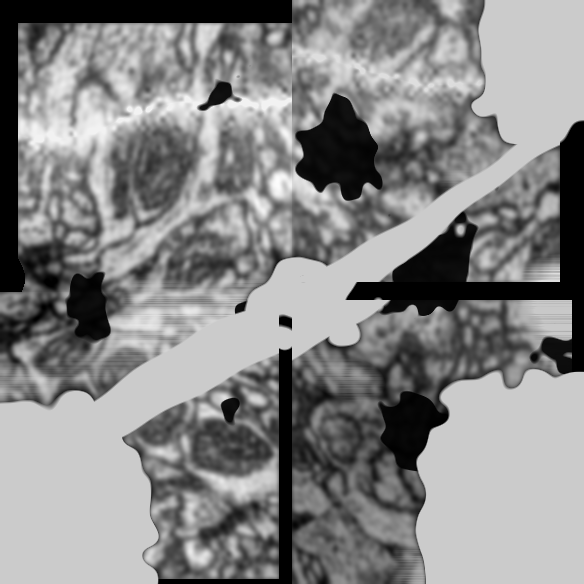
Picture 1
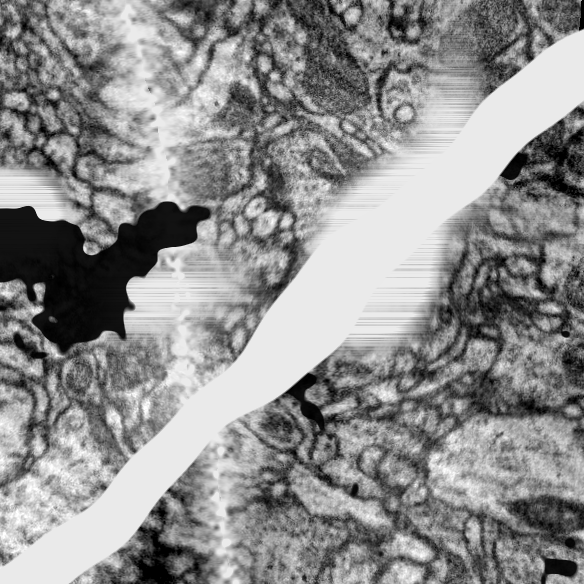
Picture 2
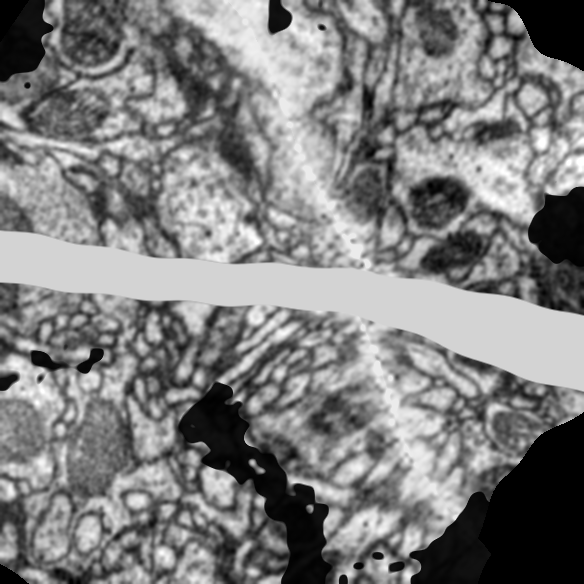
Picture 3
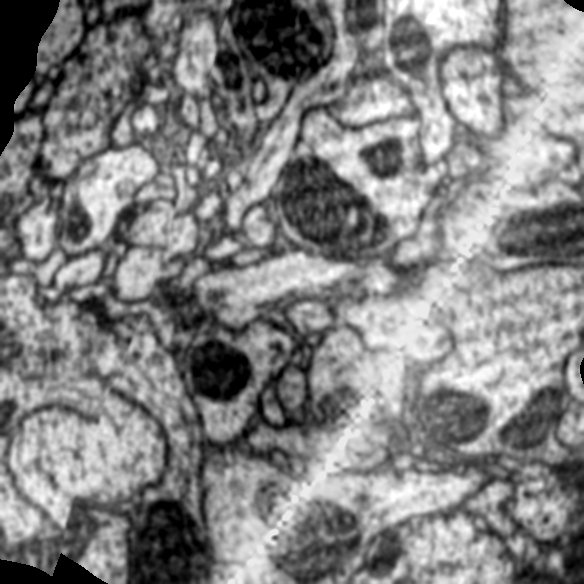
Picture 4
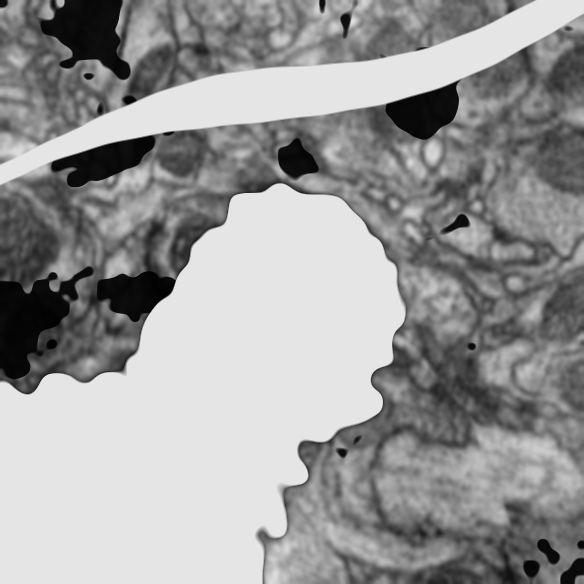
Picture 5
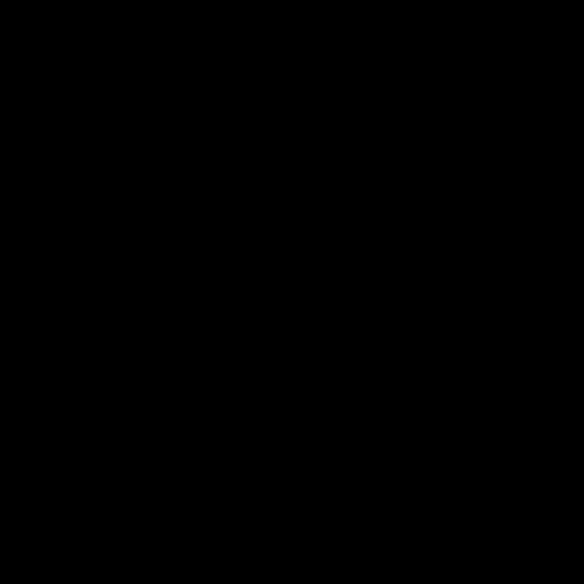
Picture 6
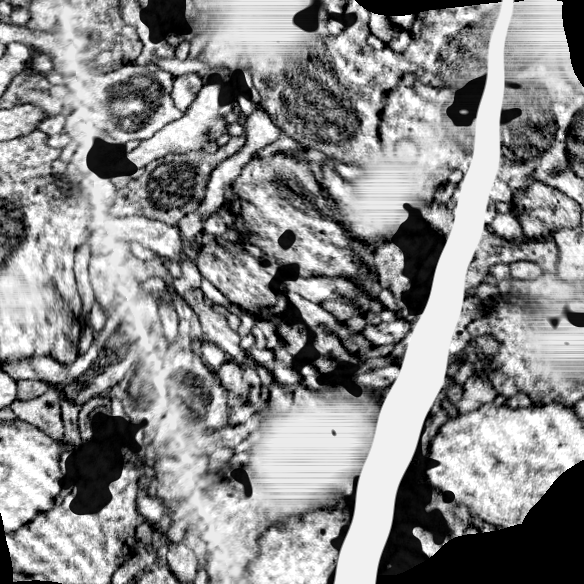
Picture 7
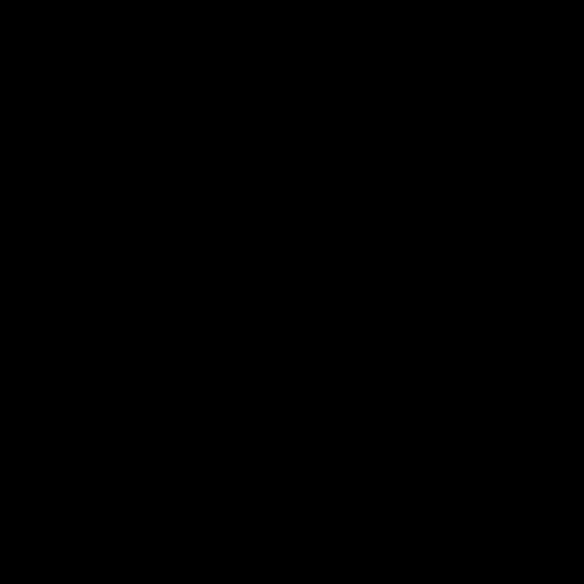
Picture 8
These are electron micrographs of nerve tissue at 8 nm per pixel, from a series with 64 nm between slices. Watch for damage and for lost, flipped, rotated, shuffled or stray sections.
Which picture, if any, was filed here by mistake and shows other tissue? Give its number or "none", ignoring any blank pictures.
4

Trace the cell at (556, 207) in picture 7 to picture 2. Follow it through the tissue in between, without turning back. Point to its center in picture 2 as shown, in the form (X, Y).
(537, 208)

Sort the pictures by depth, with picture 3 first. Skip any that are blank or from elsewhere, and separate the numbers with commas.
3, 5, 1, 2, 7

